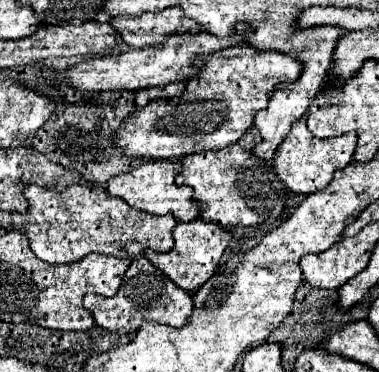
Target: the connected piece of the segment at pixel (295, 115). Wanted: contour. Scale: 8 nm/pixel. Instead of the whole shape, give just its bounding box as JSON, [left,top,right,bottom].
[255,68,327,160]

